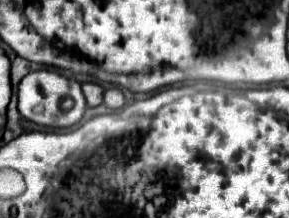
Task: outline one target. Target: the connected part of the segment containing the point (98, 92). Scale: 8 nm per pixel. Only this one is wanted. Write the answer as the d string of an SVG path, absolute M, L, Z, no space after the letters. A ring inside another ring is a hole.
M85 82L83 84L83 94L85 94L87 106L99 106L103 102L103 88L95 82Z

